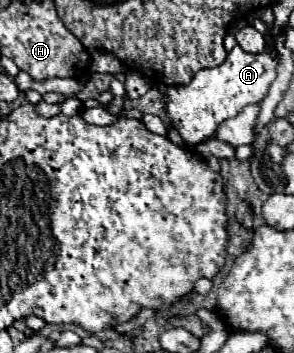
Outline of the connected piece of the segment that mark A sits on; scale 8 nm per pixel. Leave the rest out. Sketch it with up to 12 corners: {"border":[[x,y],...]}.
{"border":[[235,46],[187,86],[159,84],[165,112],[195,146],[277,76],[269,50]]}

